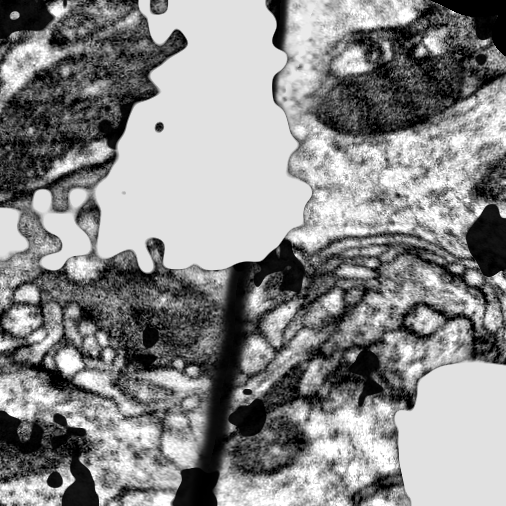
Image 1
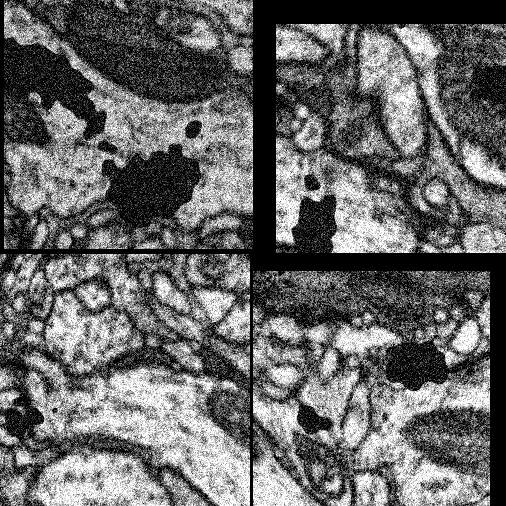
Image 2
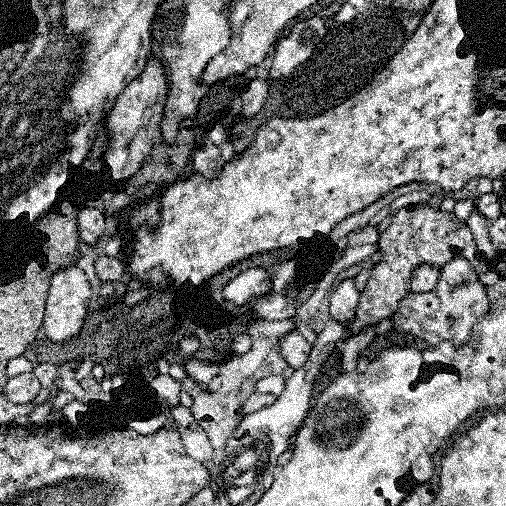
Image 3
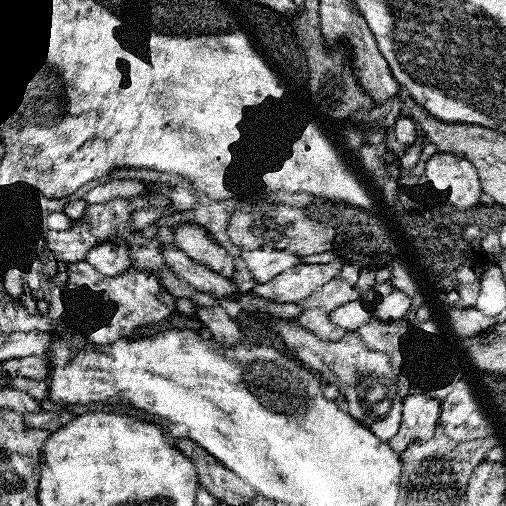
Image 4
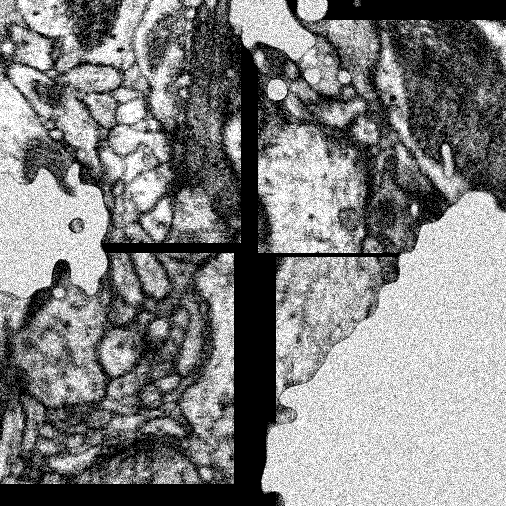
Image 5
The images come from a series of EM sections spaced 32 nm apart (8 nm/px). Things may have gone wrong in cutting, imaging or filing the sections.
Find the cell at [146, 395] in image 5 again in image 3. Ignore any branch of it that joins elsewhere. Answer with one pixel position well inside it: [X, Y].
[464, 210]

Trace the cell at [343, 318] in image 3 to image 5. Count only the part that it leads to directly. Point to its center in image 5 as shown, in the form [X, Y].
[157, 285]

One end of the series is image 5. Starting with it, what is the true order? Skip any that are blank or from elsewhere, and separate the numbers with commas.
5, 4, 2, 1, 3

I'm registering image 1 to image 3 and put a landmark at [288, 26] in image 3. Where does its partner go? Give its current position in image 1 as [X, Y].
[363, 35]

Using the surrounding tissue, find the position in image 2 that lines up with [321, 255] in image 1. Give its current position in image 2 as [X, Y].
[182, 230]

